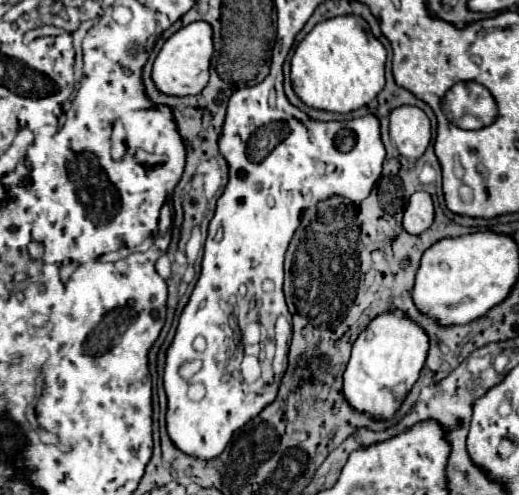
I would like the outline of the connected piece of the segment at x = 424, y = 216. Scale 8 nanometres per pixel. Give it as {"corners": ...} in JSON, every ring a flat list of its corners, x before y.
{"corners":[[416,192,404,212,404,230,410,234,424,232,434,222,434,202,428,192]]}

